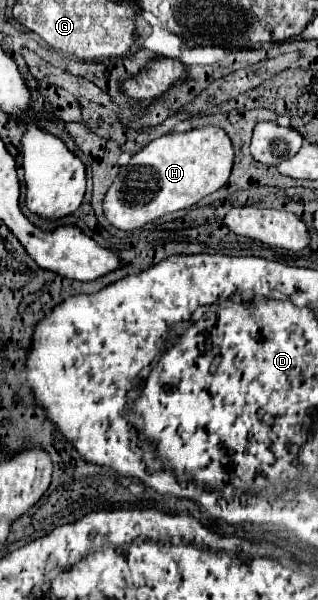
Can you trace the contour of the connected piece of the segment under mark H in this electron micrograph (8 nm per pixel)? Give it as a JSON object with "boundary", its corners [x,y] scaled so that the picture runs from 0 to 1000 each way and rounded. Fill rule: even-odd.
{"boundary":[[[619,212],[582,222],[525,222],[481,232],[462,245],[381,278],[330,325],[330,358],[349,375],[387,385],[450,378],[525,355],[607,345],[645,325],[708,312],[733,278],[733,238],[689,212]]]}

